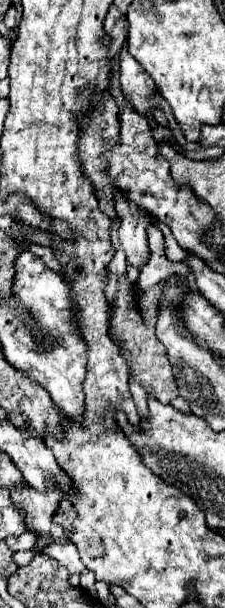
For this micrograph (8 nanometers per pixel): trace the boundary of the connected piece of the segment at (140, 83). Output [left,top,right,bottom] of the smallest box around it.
[119,46,157,116]

